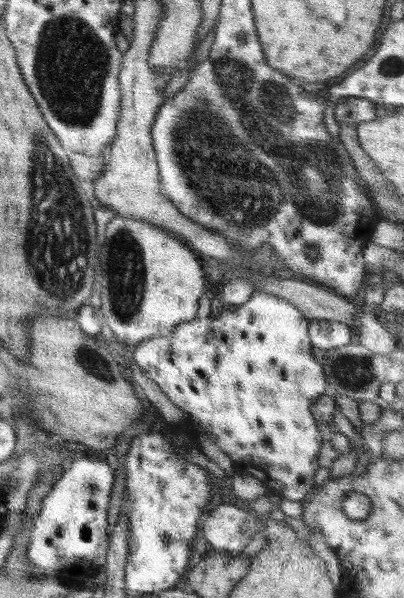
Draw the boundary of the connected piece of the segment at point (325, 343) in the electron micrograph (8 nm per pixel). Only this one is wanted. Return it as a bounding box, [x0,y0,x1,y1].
[308,319,351,351]

